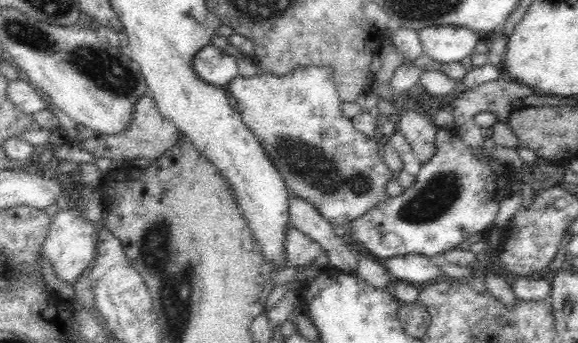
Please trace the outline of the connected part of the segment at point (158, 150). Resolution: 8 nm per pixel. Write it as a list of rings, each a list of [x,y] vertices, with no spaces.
[[[144,95],[138,98],[136,104],[134,104],[133,116],[129,126],[119,134],[102,133],[98,135],[98,132],[78,124],[76,124],[75,129],[74,145],[88,151],[94,157],[94,160],[104,158],[118,163],[136,158],[150,160],[159,158],[170,149],[170,146],[177,142],[180,135],[174,122],[171,122],[168,118],[163,118],[157,110],[152,95]]]

